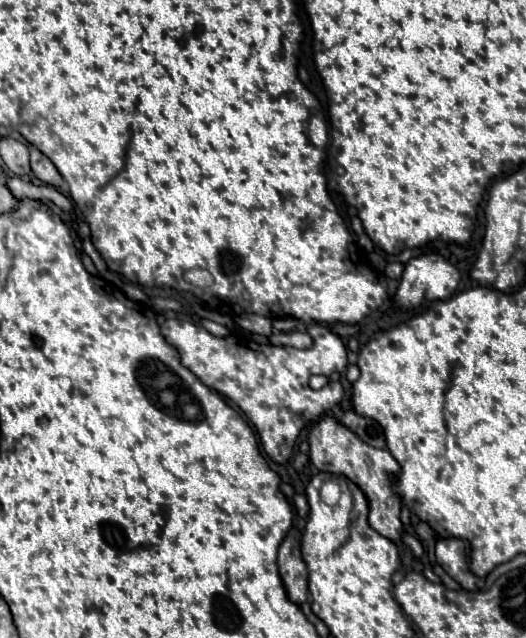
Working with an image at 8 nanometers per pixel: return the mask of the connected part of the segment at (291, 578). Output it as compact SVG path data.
M291 531L287 539L279 547L279 575L285 585L287 597L295 605L303 605L307 601L307 569L299 553L299 539Z

